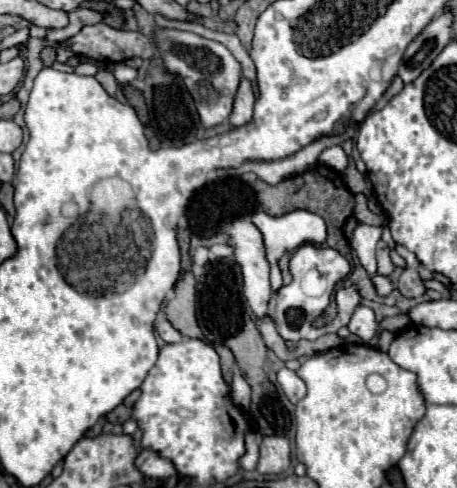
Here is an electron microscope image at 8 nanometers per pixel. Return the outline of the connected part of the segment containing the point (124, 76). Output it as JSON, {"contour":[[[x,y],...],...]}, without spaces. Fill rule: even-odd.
{"contour":[[[118,63],[116,65],[116,69],[114,69],[114,77],[116,77],[116,83],[118,85],[126,85],[126,83],[132,83],[134,79],[136,79],[136,69],[132,69],[132,67],[126,67],[126,65],[122,65],[122,63]]]}

